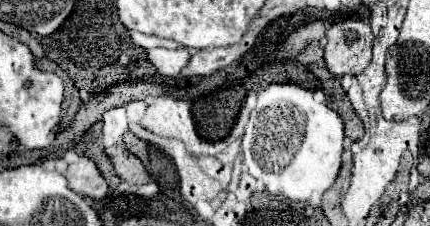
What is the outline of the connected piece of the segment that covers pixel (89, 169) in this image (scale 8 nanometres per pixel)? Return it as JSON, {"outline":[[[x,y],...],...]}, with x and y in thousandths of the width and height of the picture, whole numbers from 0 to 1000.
{"outline":[[[184,695],[179,721],[165,721],[151,783],[160,801],[160,827],[193,872],[230,889],[249,863],[249,801],[207,695]]]}

